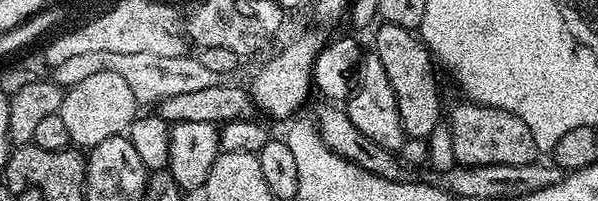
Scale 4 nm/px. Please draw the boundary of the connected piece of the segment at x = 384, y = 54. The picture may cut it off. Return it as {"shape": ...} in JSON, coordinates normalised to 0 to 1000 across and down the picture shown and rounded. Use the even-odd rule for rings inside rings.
{"shape":[[[637,114],[634,134],[629,159],[625,269],[632,308],[639,308],[639,333],[645,348],[645,388],[652,388],[652,428],[659,428],[666,567],[672,587],[677,682],[714,701],[716,672],[739,617],[736,438],[729,423],[731,323],[726,313],[726,284],[709,234],[701,174],[691,169],[684,144],[645,114]]]}

